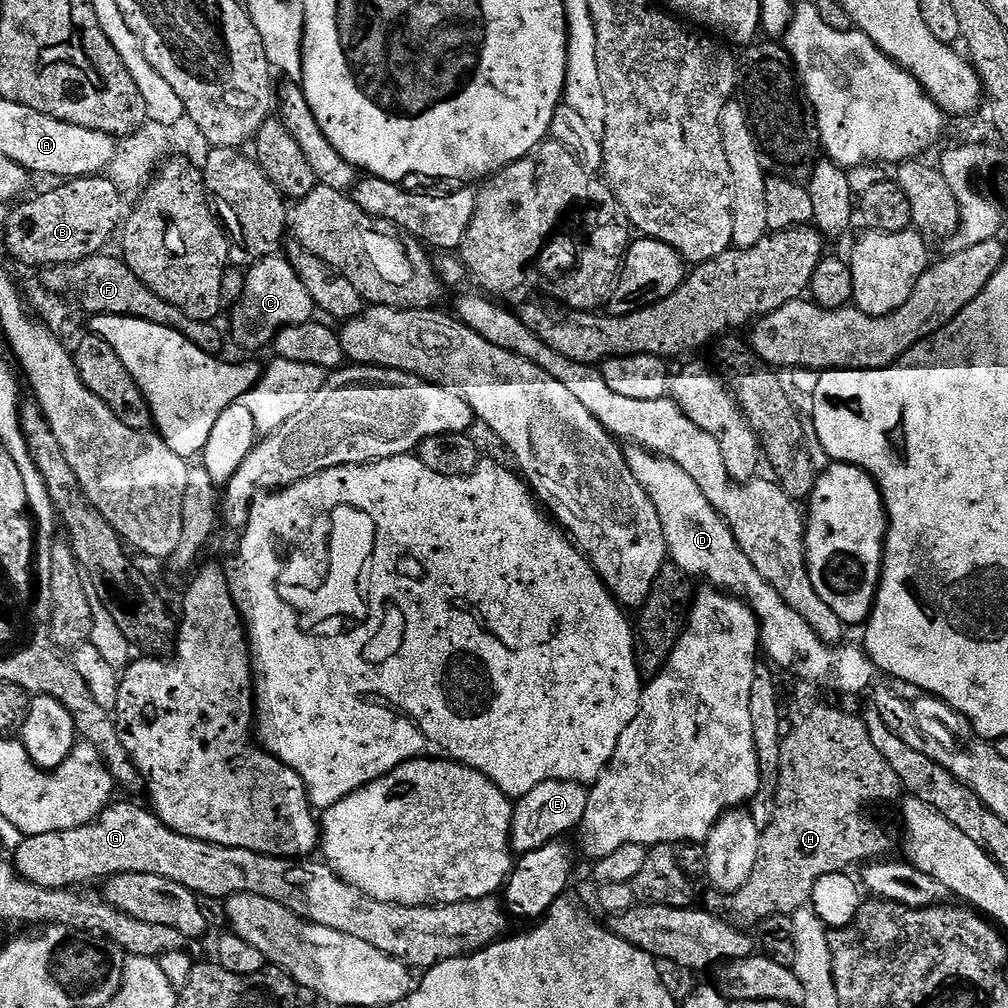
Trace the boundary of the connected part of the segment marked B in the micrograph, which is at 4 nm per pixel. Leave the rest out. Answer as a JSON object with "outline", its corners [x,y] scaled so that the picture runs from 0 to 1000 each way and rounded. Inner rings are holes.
{"outline":[[[96,173],[71,177],[61,183],[63,183],[61,187],[52,187],[33,198],[17,201],[8,214],[4,242],[9,252],[28,266],[43,268],[53,262],[75,262],[102,251],[107,237],[111,233],[112,237],[120,225],[121,193],[110,179]]]}

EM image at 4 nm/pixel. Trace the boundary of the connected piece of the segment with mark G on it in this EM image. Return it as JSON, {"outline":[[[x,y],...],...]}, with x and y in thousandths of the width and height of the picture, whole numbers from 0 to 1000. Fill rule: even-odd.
{"outline":[[[111,796],[94,813],[75,822],[25,829],[14,845],[16,866],[43,881],[74,882],[109,869],[153,867],[185,879],[198,891],[211,889],[221,894],[232,887],[256,887],[284,899],[284,903],[309,917],[367,935],[367,938],[398,952],[409,962],[424,962],[446,950],[468,948],[501,932],[505,924],[506,910],[492,889],[410,901],[375,895],[344,877],[324,856],[313,857],[310,851],[261,849],[252,843],[193,833],[169,823],[154,806],[143,802]]]}

